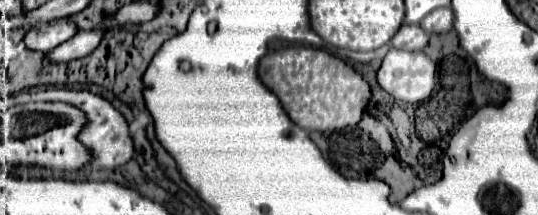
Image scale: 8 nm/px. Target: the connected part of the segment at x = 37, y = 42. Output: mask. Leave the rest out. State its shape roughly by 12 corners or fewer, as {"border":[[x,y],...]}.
{"border":[[67,20],[31,28],[29,50],[49,52],[77,34]]}

